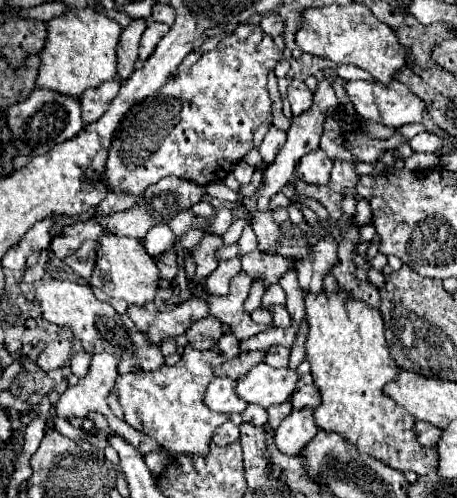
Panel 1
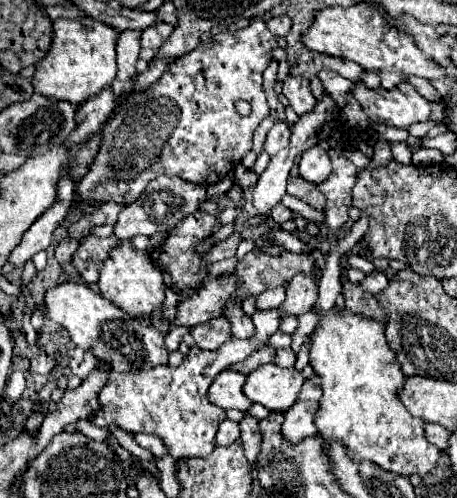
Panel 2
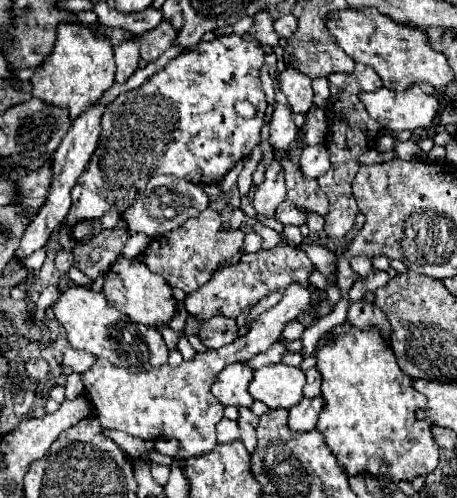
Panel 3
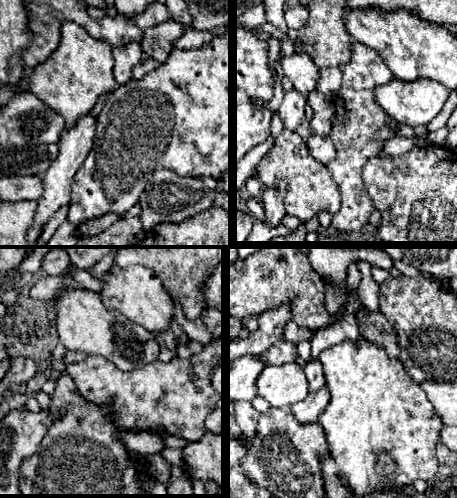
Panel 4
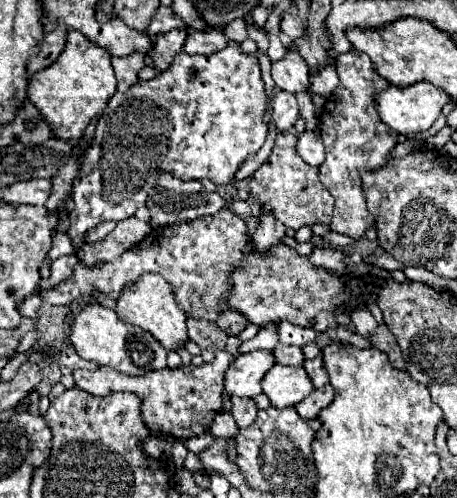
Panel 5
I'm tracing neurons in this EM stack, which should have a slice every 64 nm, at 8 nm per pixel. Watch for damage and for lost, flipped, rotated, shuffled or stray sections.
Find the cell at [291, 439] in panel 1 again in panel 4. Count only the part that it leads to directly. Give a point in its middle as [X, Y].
[306, 412]

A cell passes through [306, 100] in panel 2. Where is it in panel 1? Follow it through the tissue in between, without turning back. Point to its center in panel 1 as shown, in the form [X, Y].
[299, 95]

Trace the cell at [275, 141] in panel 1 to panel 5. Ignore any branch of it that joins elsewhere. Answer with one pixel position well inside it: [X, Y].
[285, 108]

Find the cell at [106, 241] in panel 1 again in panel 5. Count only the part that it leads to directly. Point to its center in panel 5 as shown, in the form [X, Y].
[150, 303]

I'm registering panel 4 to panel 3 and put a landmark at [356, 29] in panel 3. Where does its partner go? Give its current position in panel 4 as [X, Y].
[364, 21]

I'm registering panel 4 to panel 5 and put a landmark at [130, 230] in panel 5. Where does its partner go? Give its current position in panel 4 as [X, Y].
[129, 225]

